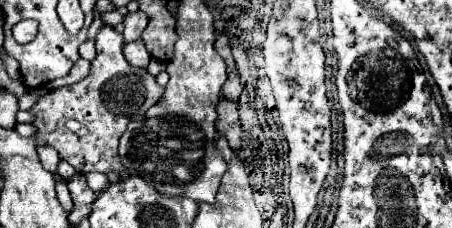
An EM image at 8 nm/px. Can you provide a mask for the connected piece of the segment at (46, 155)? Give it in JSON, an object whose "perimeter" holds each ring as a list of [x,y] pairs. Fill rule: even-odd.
{"perimeter":[[[39,146],[39,160],[49,172],[55,172],[59,164],[59,154],[51,146]]]}

